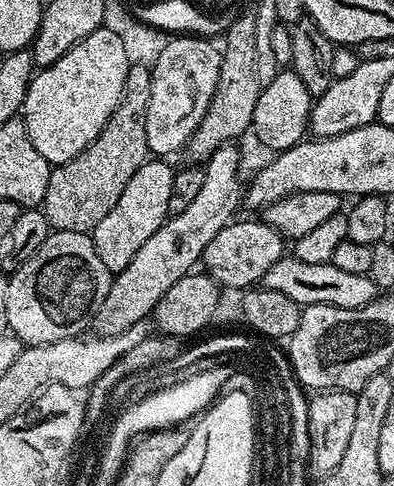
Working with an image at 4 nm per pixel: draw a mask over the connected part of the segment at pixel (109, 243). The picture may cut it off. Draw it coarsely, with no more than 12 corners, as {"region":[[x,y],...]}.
{"region":[[147,160],[92,231],[111,276],[164,225],[175,167]]}

